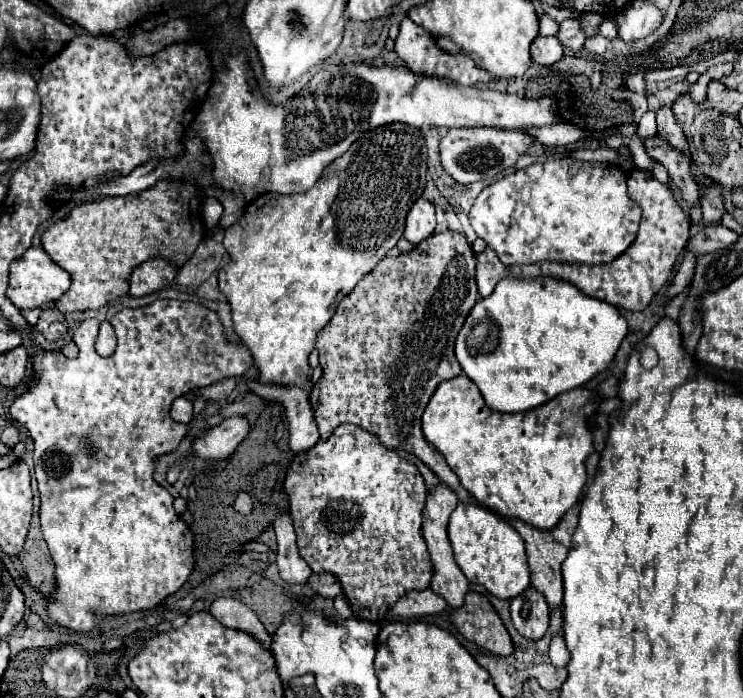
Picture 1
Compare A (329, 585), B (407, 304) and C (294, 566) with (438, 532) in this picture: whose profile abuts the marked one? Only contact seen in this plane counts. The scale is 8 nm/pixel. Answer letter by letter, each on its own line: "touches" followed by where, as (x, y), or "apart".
A: apart
B: touches (451, 490)
C: apart

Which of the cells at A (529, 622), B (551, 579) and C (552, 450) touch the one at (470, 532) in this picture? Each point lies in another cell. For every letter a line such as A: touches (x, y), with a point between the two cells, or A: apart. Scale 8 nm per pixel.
A: touches (520, 592)
B: touches (524, 546)
C: touches (488, 508)

